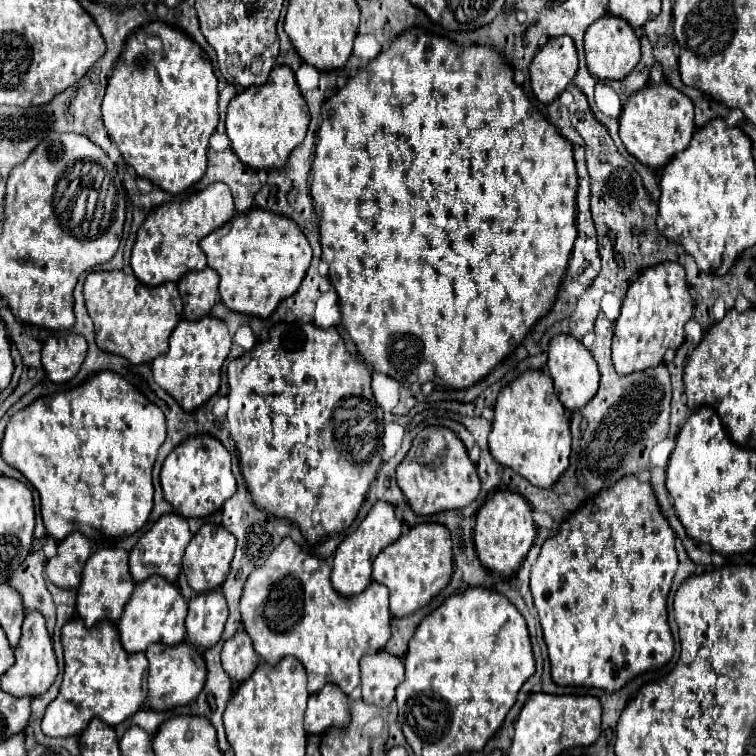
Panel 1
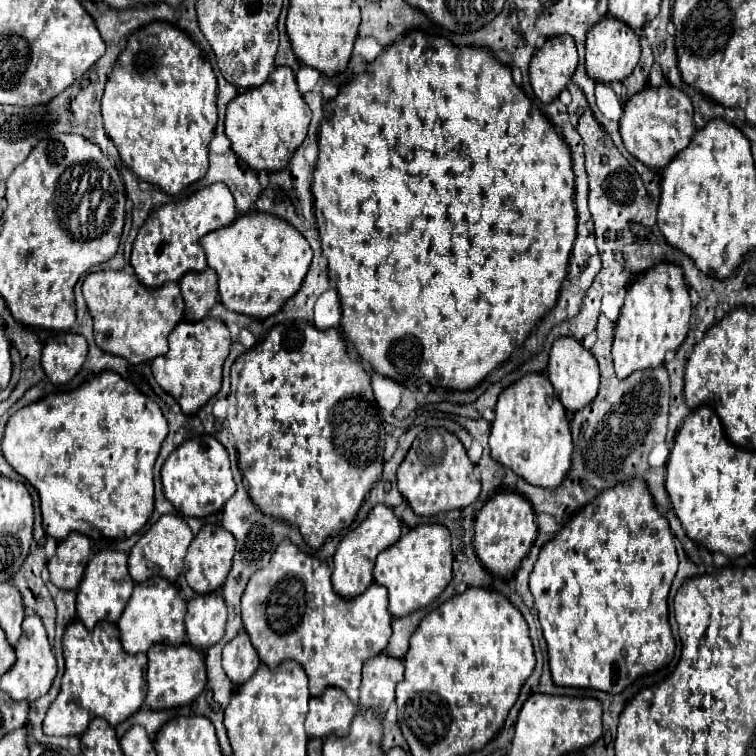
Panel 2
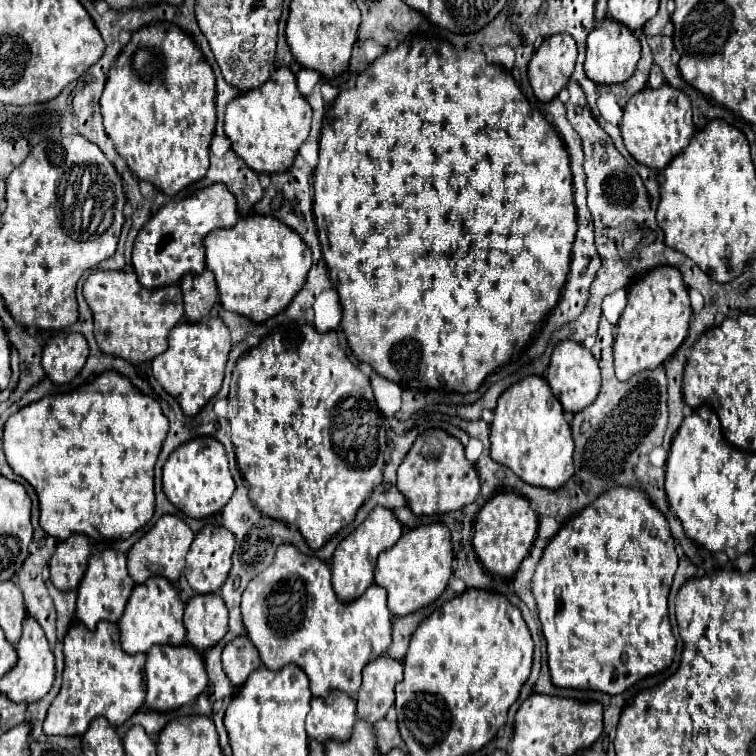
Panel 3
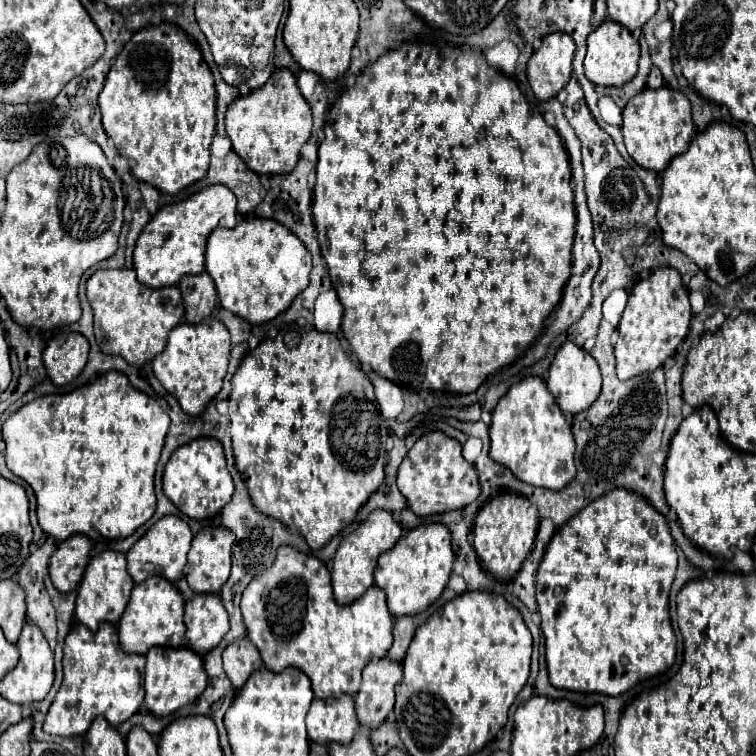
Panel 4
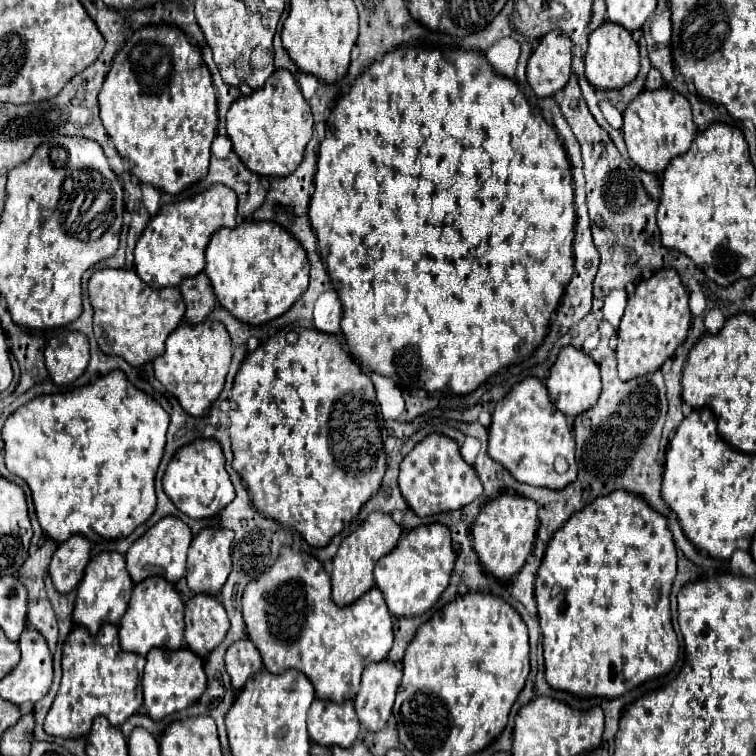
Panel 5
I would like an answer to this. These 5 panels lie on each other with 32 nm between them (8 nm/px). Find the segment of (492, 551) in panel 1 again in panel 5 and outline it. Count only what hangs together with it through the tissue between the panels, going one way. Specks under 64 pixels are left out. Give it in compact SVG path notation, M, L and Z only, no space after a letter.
M500 494L490 500L472 524L472 546L482 562L482 568L500 580L516 576L532 552L538 524L538 506L528 498L518 494Z

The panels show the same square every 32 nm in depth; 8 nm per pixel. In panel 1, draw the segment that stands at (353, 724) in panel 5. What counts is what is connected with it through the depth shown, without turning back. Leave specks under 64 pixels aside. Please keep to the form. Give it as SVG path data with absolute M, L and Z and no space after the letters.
M326 684L320 692L310 694L308 708L304 714L304 728L308 734L324 734L328 728L348 724L348 696L336 688L336 684Z

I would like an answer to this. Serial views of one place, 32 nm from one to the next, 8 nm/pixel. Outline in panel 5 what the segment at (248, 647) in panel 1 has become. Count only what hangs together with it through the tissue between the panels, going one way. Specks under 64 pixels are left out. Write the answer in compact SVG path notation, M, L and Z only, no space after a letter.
M244 638L228 648L228 652L224 654L224 664L226 672L230 674L232 686L240 690L246 680L262 668L262 658L256 646L248 638Z

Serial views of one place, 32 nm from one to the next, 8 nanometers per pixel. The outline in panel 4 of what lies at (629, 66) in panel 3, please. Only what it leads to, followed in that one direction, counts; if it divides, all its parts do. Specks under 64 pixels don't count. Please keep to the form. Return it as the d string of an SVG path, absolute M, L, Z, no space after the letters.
M604 20L604 24L600 24L588 36L588 52L584 58L586 78L598 86L622 86L634 78L638 70L638 58L640 58L640 44L630 34L630 30L612 20Z

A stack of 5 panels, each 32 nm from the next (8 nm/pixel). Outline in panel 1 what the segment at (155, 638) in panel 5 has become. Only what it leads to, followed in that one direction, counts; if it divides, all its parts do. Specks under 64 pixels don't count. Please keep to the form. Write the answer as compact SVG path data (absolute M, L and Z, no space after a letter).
M150 576L148 580L134 586L134 592L124 606L124 612L118 620L120 640L124 650L128 652L146 652L148 644L180 644L184 642L184 616L186 616L186 600L178 592L178 588L164 580L162 576Z

